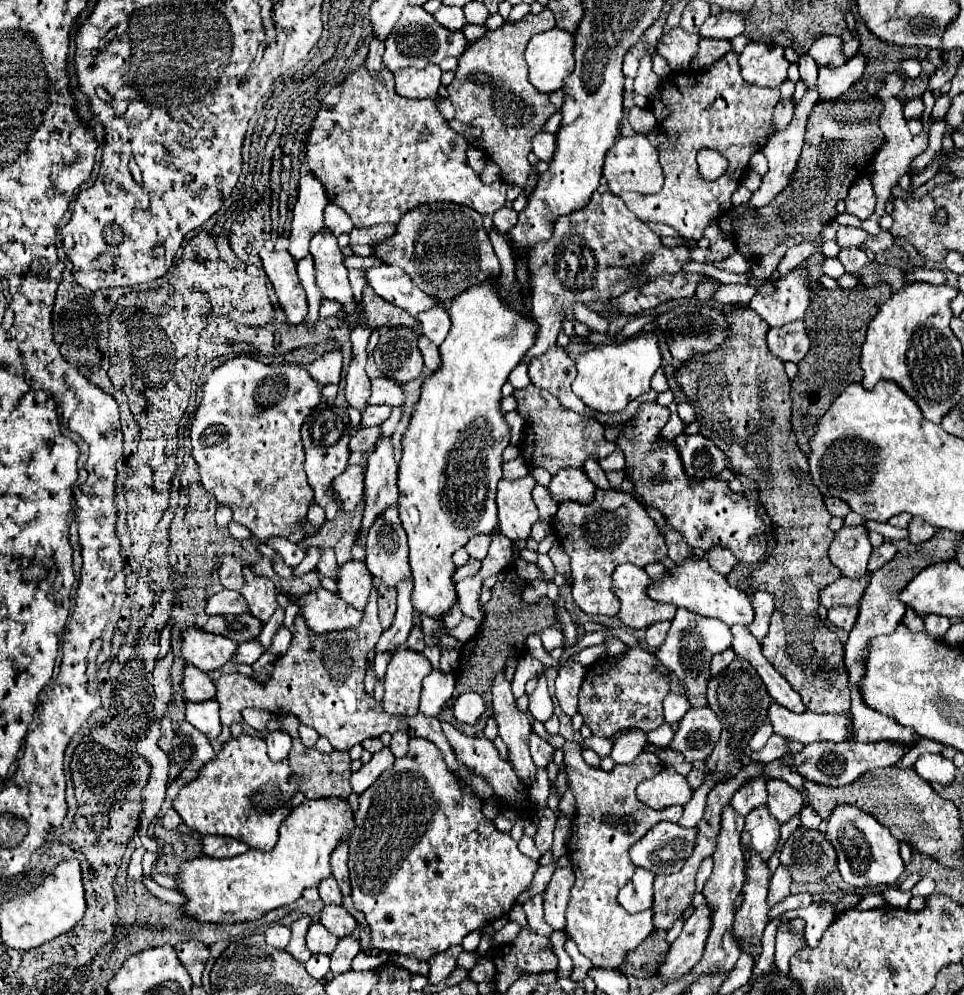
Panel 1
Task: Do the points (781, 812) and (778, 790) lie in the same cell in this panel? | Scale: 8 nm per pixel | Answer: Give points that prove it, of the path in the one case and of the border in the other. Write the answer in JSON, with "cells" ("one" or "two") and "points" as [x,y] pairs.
{"cells":"one","points":[[786,800]]}

